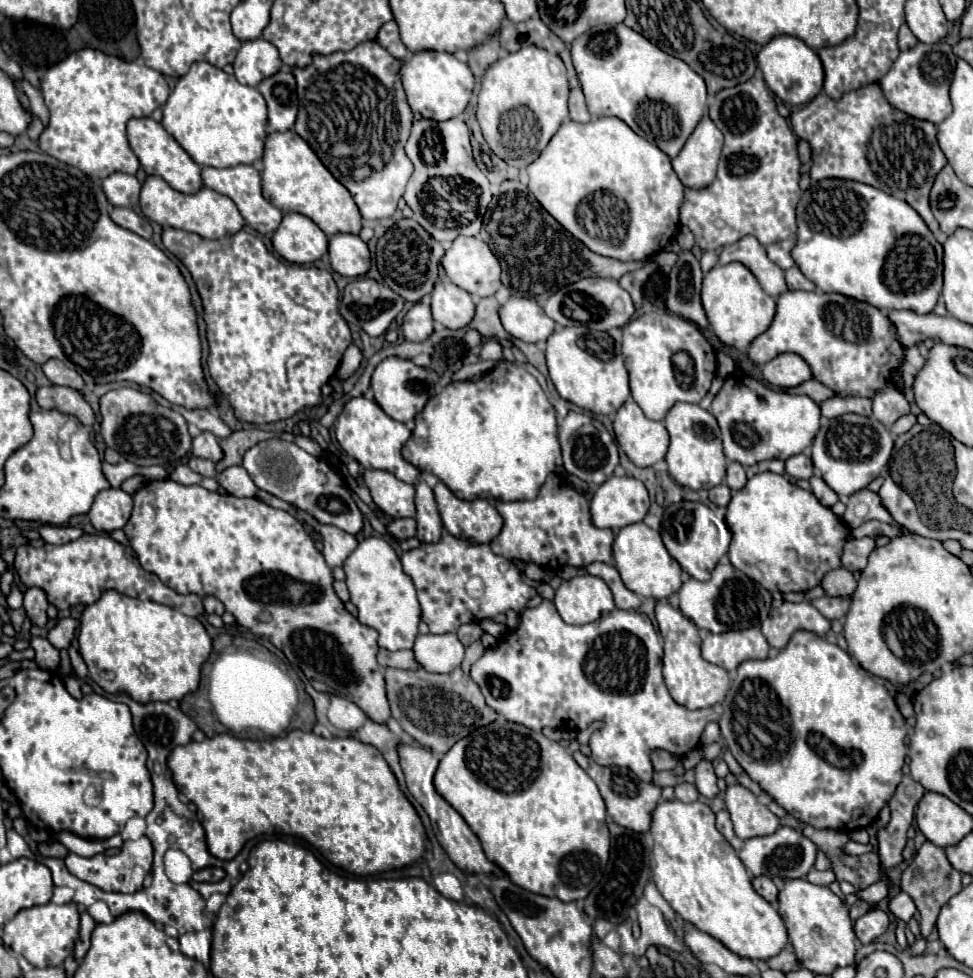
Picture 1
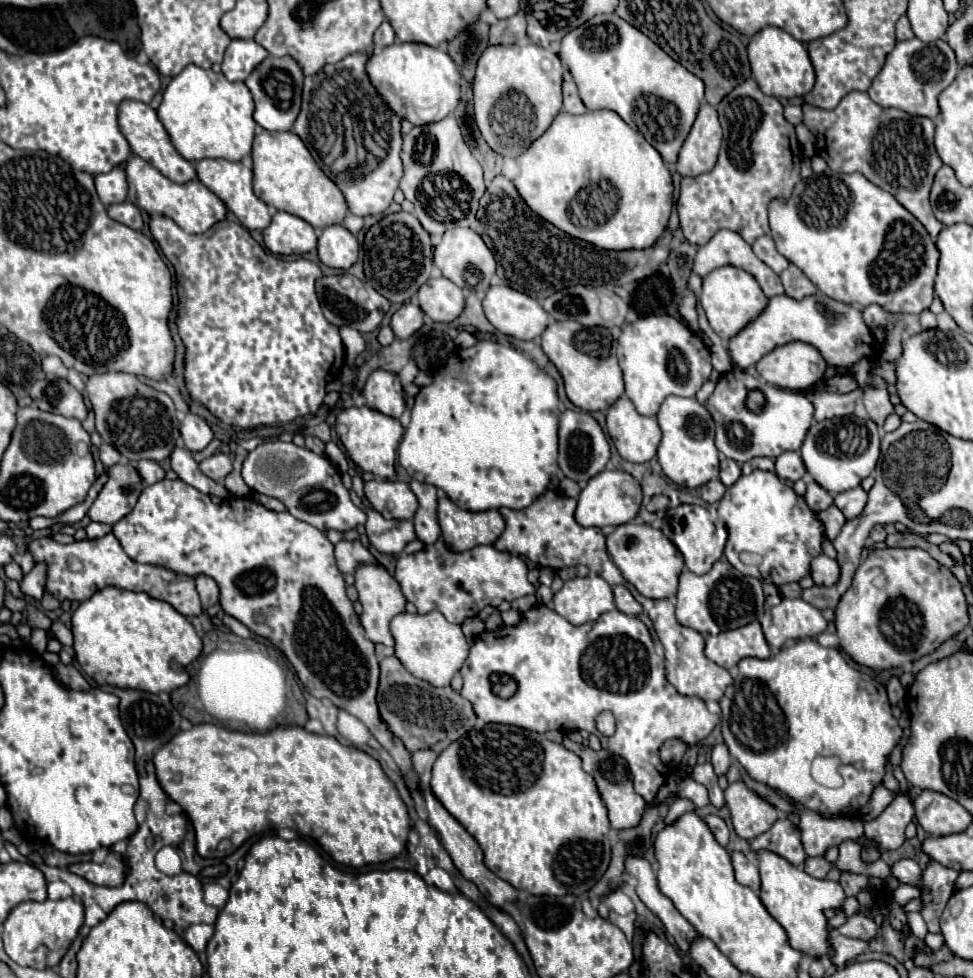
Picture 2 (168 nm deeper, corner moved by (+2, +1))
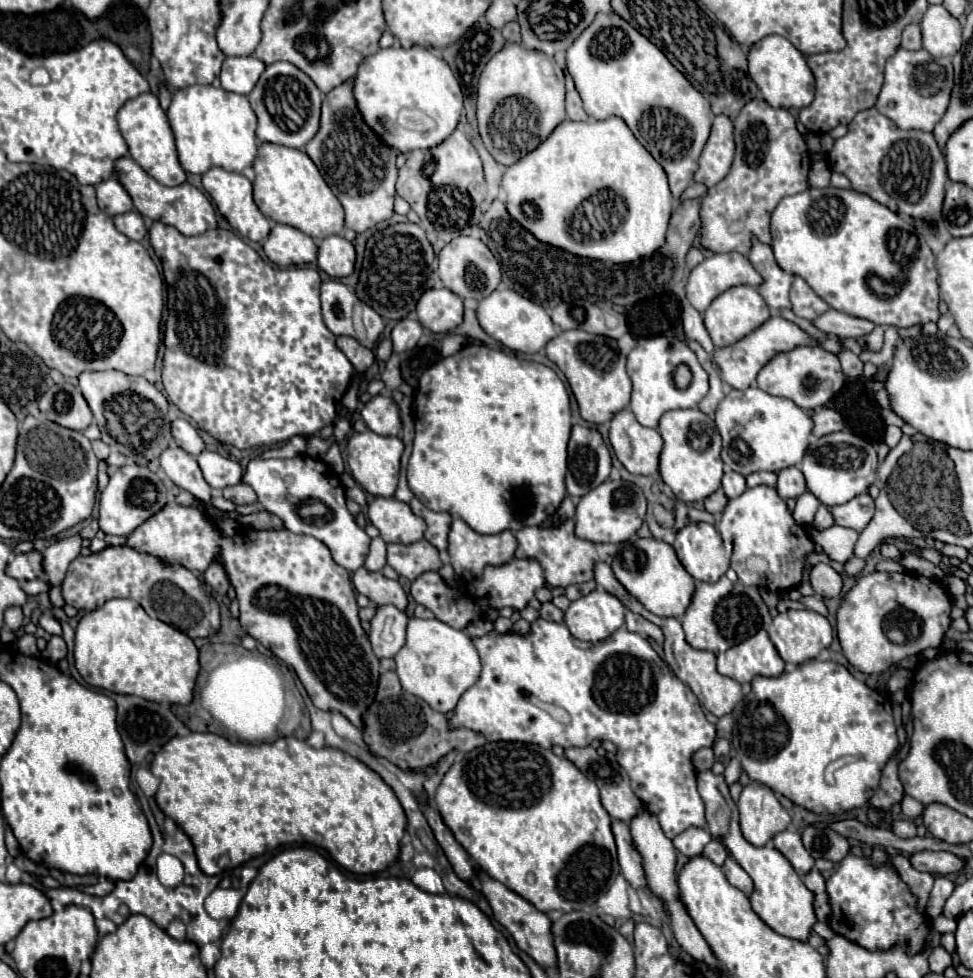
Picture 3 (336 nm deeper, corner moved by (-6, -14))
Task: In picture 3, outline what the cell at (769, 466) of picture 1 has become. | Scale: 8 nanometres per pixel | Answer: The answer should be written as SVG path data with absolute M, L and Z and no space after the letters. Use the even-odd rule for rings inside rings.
M760 471L750 474L746 477L746 485L748 488L752 488L758 485L768 485L768 487L776 487L776 473Z

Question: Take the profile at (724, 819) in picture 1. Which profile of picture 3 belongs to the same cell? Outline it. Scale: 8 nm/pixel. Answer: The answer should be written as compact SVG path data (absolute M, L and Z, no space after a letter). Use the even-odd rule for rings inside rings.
M712 839L712 841L704 847L702 855L704 855L704 857L708 857L708 859L710 859L714 865L718 865L718 867L722 867L722 863L724 863L724 861L726 861L726 857L728 857L728 853L726 853L724 845L722 845L720 841L716 841L716 839Z

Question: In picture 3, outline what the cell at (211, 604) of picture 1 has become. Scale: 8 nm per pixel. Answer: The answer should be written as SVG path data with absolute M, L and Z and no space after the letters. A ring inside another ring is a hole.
M222 561L210 563L210 567L204 571L204 583L210 585L218 595L226 593L230 587L230 579L226 575L226 569L222 567Z

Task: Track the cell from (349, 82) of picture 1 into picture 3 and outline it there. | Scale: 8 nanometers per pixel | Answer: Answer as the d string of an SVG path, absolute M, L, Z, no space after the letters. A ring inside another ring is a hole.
M342 83L324 95L320 131L304 149L320 169L324 181L340 199L346 213L346 227L362 233L376 223L392 217L394 183L398 177L396 151L382 145L380 137L362 121L352 95L352 83Z

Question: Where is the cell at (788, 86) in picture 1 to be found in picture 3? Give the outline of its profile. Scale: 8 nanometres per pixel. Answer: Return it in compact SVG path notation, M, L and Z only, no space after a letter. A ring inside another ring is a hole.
M766 35L748 51L748 73L772 107L806 107L814 99L814 77L802 53L782 35Z

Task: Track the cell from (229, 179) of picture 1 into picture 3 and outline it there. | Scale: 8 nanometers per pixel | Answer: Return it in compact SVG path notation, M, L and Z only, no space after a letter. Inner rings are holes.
M212 167L210 171L206 171L202 175L202 185L208 191L208 195L212 197L212 201L216 203L218 211L224 215L224 219L230 223L230 227L234 231L238 231L242 237L246 237L250 241L264 241L268 237L270 223L256 207L256 203L252 199L252 183L244 175L230 173L230 171L224 171L220 167Z

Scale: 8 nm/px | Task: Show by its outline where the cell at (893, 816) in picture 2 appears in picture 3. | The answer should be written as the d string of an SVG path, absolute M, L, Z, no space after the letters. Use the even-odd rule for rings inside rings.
M898 819L892 823L892 831L898 835L898 837L916 837L916 825L912 821L906 821L906 819Z

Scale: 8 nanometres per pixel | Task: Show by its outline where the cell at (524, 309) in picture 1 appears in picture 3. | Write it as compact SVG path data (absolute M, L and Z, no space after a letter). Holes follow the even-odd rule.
M496 289L492 291L486 299L478 301L476 317L480 321L480 327L500 341L504 347L520 353L538 353L540 349L546 347L546 343L558 335L556 325L552 323L550 315L544 311L544 307L538 307L536 303L530 303L530 299L518 295L516 291L510 289Z

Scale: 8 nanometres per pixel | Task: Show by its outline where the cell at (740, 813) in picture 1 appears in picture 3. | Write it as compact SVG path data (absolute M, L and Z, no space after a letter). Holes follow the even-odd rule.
M750 783L738 799L742 835L756 847L766 845L776 833L790 825L788 811L780 805L774 791L766 785Z

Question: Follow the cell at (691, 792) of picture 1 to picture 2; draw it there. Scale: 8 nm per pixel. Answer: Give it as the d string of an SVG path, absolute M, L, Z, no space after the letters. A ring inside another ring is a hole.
M676 798L676 800L672 802L668 814L666 814L666 824L674 822L678 816L682 816L684 812L690 812L690 810L696 810L694 802L690 802L690 800L686 800L686 798Z

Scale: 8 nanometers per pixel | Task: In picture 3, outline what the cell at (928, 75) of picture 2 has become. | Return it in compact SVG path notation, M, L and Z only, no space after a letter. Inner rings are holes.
M898 49L886 61L884 85L878 93L874 107L882 115L892 119L900 129L932 131L950 103L952 87L954 87L954 75L952 75L950 57L932 57L924 49L918 51Z

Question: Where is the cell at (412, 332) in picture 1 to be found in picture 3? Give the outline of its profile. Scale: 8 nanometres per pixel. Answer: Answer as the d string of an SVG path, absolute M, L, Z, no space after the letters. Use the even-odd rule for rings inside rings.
M400 319L392 329L392 349L394 353L404 353L416 347L422 337L422 325L416 319Z

